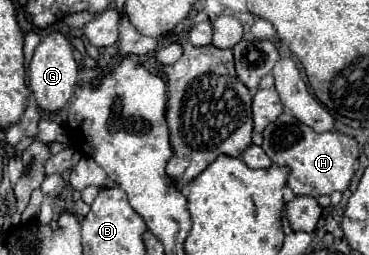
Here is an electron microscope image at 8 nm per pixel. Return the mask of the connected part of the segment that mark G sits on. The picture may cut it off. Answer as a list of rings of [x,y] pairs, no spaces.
[[[50,31],[36,47],[34,57],[30,61],[28,87],[32,89],[38,105],[44,111],[60,111],[72,97],[76,81],[78,81],[78,63],[74,61],[70,41],[60,31]]]

